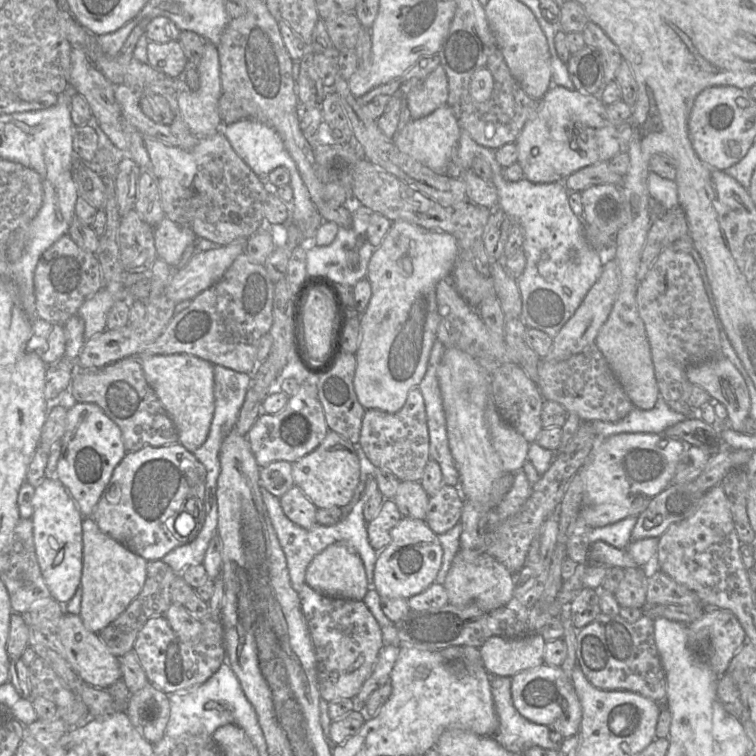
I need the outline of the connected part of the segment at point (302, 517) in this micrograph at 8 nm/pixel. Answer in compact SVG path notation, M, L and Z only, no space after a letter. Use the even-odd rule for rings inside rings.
M293 486L279 498L283 513L295 524L311 529L316 521L317 507L297 486Z

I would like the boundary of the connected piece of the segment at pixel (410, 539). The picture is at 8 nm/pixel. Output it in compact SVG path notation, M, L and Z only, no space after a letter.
M402 517L390 535L390 543L377 551L374 589L381 597L409 599L434 583L442 564L443 550L438 536L423 520Z

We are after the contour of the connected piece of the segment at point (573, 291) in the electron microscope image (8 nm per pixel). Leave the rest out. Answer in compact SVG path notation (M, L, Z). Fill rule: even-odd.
M461 131L445 175L460 177L471 168L477 157L485 159L491 166L493 176L490 181L497 189L497 208L502 209L525 230L522 250L526 266L517 279L522 299L520 318L527 327L539 329L553 338L599 279L603 270L599 251L587 241L585 224L569 205L570 192L565 182L533 183L525 178L512 182L504 179L501 174L503 167L495 158L495 149L477 144L465 131Z

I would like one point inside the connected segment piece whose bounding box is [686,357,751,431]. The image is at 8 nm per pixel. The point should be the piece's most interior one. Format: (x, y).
(719, 378)

